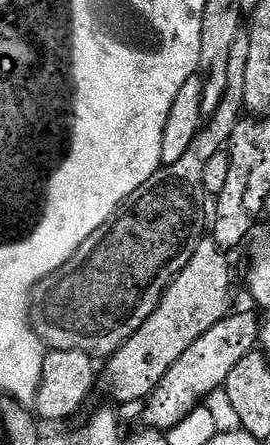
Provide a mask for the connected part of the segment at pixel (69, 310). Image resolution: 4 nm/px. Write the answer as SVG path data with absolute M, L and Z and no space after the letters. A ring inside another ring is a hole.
M242 36L235 40L231 48L231 61L227 63L227 92L213 115L202 125L201 131L191 140L191 148L187 153L175 160L175 164L162 166L154 172L151 180L143 184L117 209L117 213L109 219L108 226L99 228L71 256L63 268L49 274L38 282L31 294L31 325L34 334L39 335L49 350L63 352L83 352L90 354L94 360L108 359L123 343L131 340L139 328L155 312L165 289L173 283L175 276L187 268L187 260L195 252L197 243L202 237L201 205L207 201L203 172L207 169L207 160L215 156L215 152L228 147L231 136L238 122L246 113L245 83L247 73L247 55L251 49L248 37Z

